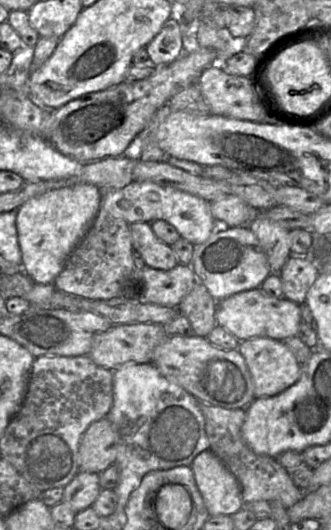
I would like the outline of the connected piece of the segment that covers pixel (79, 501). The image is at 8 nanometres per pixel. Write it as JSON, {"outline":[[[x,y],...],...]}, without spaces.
{"outline":[[[79,471],[64,487],[65,502],[76,514],[91,507],[101,492],[98,473]]]}

